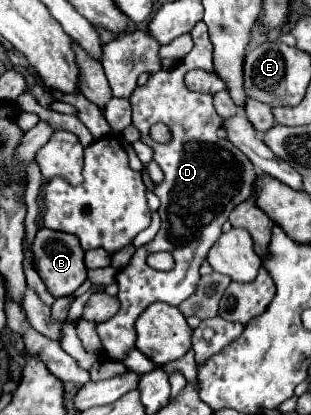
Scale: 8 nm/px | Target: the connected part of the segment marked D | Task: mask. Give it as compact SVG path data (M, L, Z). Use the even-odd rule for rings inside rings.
M204 22L194 26L192 38L194 48L186 58L182 58L170 72L162 70L152 74L148 82L144 86L136 86L130 96L132 124L140 130L140 140L154 150L154 160L164 172L164 182L156 184L154 190L160 198L158 214L162 218L162 226L156 238L140 246L128 266L116 274L116 282L120 286L120 310L110 320L96 326L102 338L104 354L114 362L122 360L124 354L134 348L134 322L148 304L166 302L178 306L196 290L200 264L206 260L208 250L222 234L222 224L228 220L230 212L252 196L252 184L256 180L256 170L250 160L234 144L220 140L216 134L222 118L214 110L214 94L192 92L184 84L186 72L194 68L216 74L216 68L212 68L212 42ZM156 122L164 122L172 130L172 140L168 144L156 144L148 136L150 126ZM158 250L168 250L174 256L176 266L170 272L158 272L146 264L148 254Z

